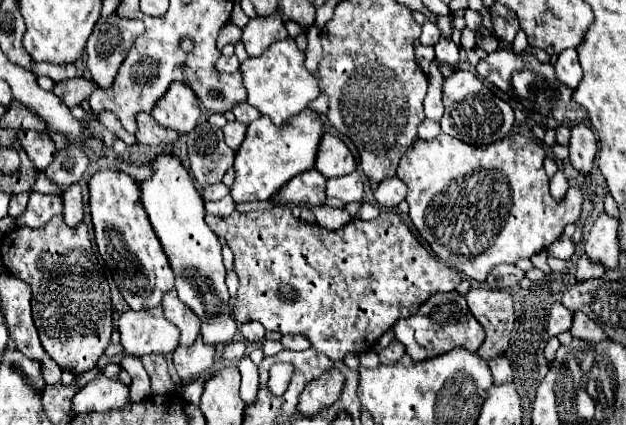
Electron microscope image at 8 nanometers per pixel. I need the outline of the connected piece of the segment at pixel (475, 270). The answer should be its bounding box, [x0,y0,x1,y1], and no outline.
[397,133,581,283]

